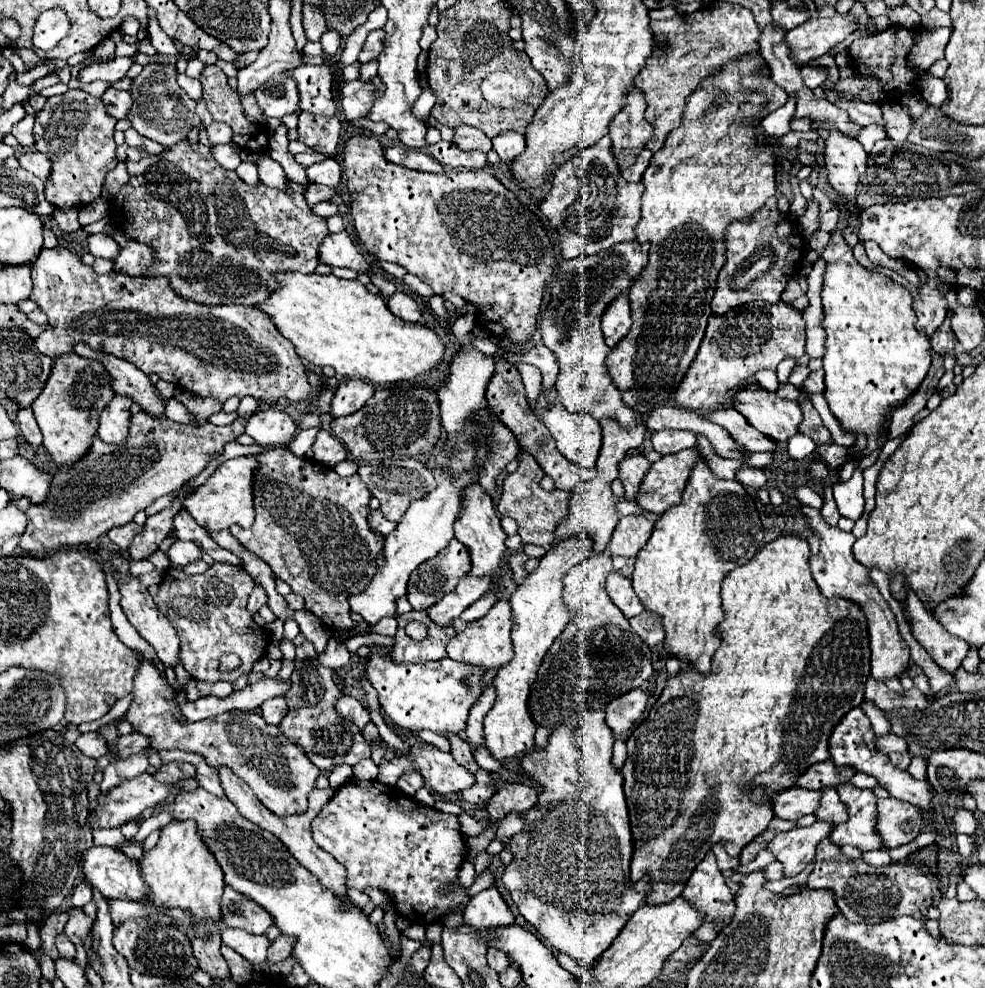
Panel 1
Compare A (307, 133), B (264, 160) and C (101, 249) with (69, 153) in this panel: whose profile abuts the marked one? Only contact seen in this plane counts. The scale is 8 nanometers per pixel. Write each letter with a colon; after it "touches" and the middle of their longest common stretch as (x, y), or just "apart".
A: apart
B: apart
C: apart

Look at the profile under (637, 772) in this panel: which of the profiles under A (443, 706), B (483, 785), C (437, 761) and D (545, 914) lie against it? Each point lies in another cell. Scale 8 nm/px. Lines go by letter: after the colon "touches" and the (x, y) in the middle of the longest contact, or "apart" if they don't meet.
A: apart
B: apart
C: apart
D: touches (632, 840)

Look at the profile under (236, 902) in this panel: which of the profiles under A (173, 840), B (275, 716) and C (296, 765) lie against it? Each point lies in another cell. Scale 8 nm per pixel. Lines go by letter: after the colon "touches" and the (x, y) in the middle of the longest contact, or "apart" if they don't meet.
A: touches (220, 905)
B: apart
C: apart

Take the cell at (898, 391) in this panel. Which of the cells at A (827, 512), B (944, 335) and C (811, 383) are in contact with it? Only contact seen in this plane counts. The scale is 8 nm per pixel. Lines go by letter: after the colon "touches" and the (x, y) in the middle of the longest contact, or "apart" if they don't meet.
A: apart
B: touches (930, 344)
C: touches (823, 380)

